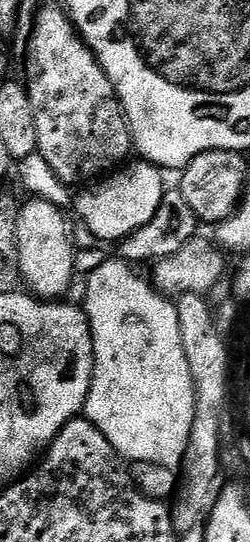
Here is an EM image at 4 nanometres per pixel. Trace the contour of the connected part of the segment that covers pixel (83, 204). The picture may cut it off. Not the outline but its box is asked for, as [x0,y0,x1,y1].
[76,163,165,242]

